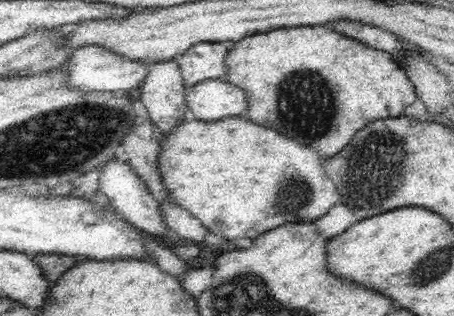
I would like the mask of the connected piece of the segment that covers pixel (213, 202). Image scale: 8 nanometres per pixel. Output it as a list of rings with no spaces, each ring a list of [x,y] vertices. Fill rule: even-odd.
[[[239,116],[215,122],[191,119],[177,125],[163,136],[156,169],[171,201],[186,209],[209,231],[228,240],[239,237],[253,240],[289,221],[315,221],[330,207],[341,203],[337,187],[323,171],[313,147],[305,147],[273,129],[259,127]]]

